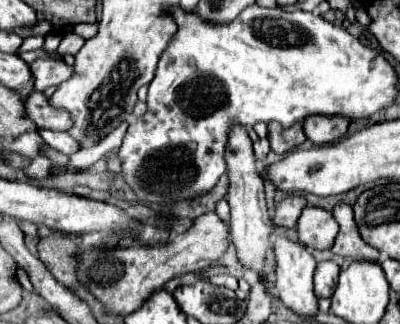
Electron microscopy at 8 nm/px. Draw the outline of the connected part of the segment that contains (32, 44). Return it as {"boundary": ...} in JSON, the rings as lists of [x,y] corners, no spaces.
{"boundary":[[[31,36],[23,40],[23,44],[19,49],[18,55],[26,52],[42,48],[44,45],[44,36]]]}

